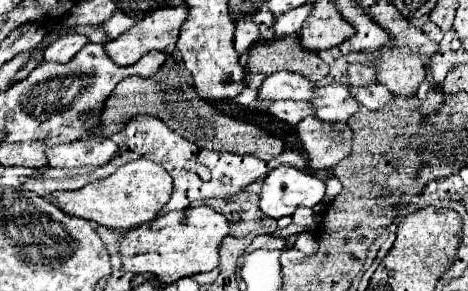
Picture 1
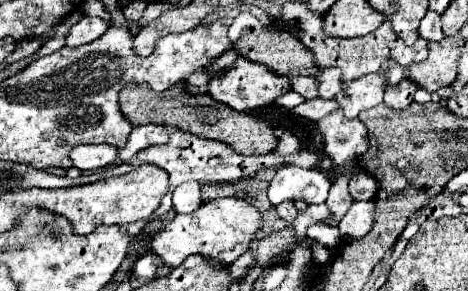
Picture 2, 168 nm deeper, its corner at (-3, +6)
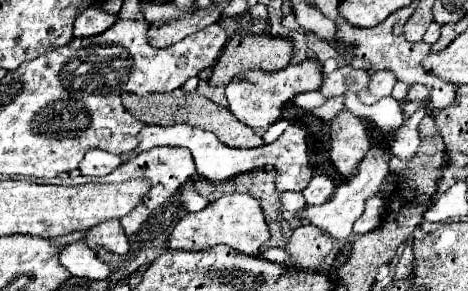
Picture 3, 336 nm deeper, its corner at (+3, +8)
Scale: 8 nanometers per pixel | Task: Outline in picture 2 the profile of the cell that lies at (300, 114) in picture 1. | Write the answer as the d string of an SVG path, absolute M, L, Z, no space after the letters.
M315 98L315 100L307 100L303 104L299 104L297 108L293 108L293 112L297 116L303 116L307 120L319 120L327 114L331 114L333 110L337 110L339 104L335 100L323 100L323 98Z

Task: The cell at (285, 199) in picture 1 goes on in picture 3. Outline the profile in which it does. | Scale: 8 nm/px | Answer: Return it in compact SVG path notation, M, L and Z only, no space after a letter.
M319 174L319 176L311 178L311 182L307 184L303 194L305 194L307 204L323 204L323 202L329 200L333 190L335 190L335 186L333 186L331 178L325 176L325 174Z

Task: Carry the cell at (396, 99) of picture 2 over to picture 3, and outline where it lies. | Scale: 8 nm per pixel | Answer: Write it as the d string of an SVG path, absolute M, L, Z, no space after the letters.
M413 84L403 100L405 116L411 116L419 108L419 104L427 104L427 102L429 102L429 88L421 84Z

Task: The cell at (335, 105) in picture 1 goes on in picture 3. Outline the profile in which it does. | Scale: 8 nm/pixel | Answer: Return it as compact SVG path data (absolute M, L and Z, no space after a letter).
M375 72L371 74L369 78L369 86L361 92L357 92L357 98L363 102L363 104L375 104L377 100L381 100L383 96L391 96L391 90L395 86L397 78L393 72Z

